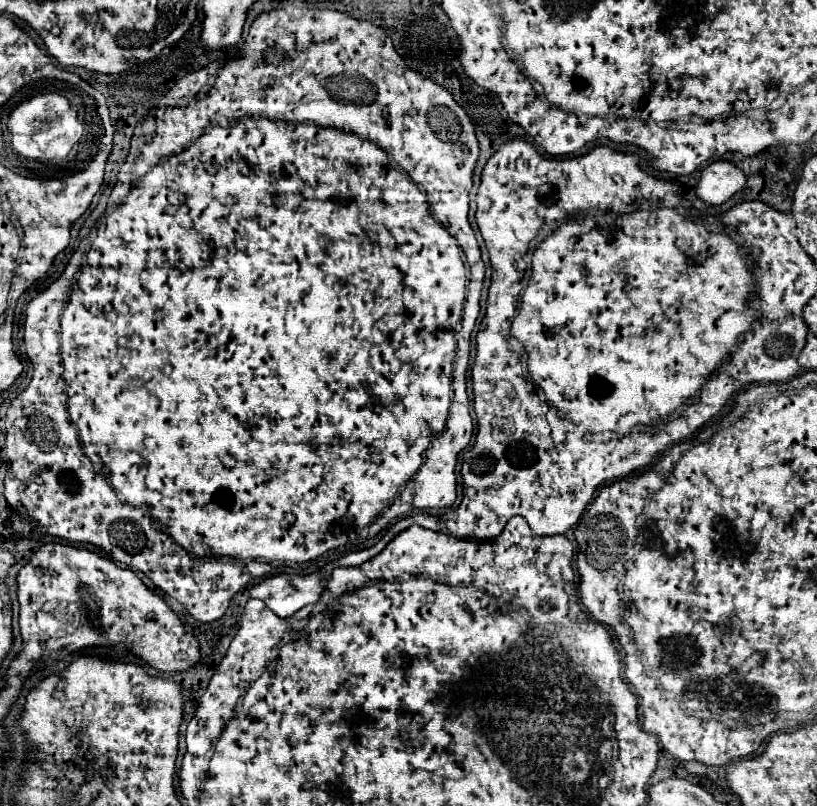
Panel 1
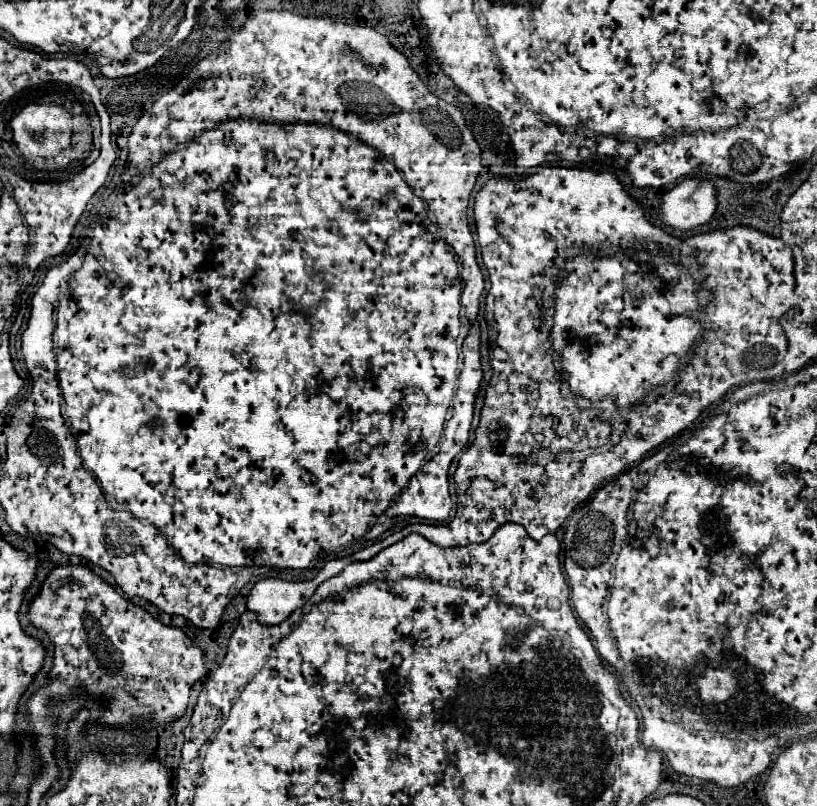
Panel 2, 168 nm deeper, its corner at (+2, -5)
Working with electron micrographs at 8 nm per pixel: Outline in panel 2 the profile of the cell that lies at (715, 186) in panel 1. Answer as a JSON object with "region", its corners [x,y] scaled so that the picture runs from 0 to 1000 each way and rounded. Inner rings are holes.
{"region":[[[841,221],[812,243],[809,273],[831,285],[865,278],[878,261],[878,233],[860,221]]]}

